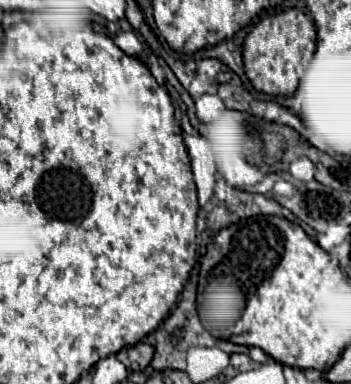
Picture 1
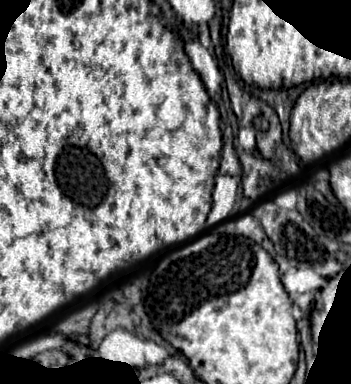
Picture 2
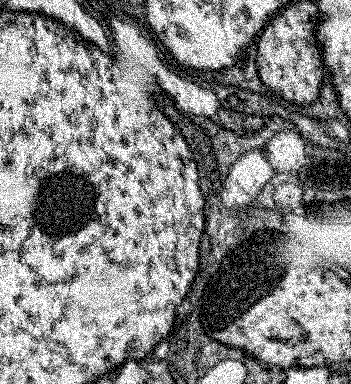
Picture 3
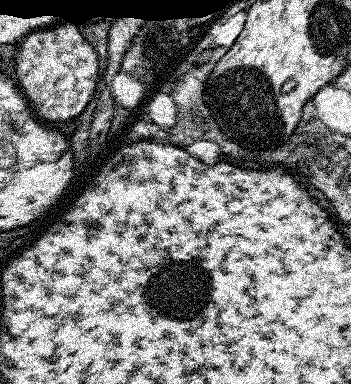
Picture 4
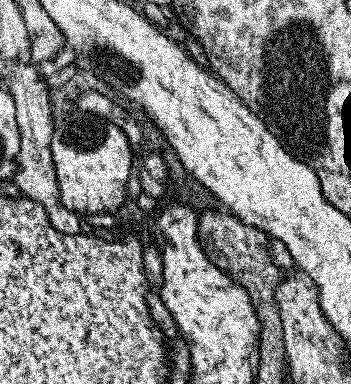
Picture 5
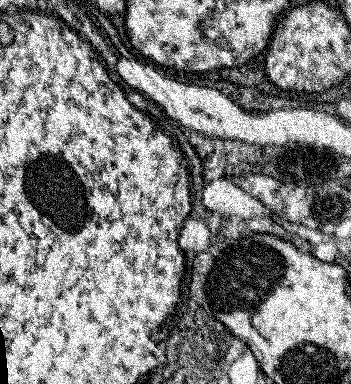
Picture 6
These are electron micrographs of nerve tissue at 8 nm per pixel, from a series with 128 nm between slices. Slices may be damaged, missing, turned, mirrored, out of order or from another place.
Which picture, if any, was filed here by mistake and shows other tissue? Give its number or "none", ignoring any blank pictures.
5

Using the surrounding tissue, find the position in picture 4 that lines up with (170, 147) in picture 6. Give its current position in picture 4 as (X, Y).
(121, 166)

